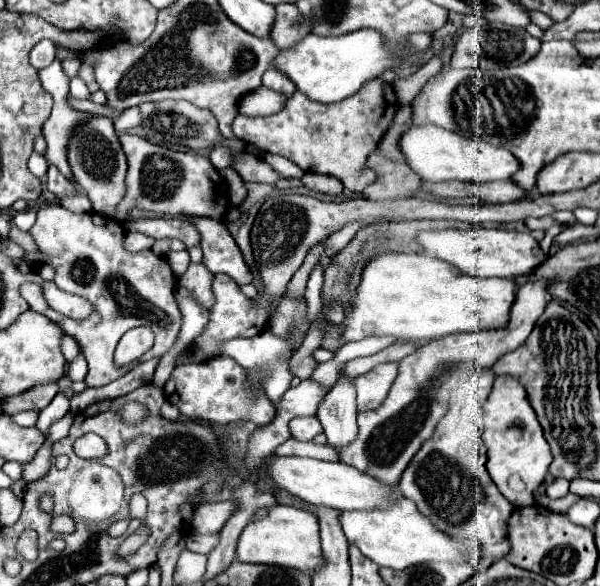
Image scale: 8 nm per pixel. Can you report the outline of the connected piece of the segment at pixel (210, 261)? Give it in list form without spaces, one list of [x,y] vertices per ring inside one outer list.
[[[191,219],[191,223],[201,233],[203,265],[211,273],[225,273],[233,277],[239,285],[251,283],[253,275],[243,261],[243,255],[227,231],[223,221],[217,219]]]

